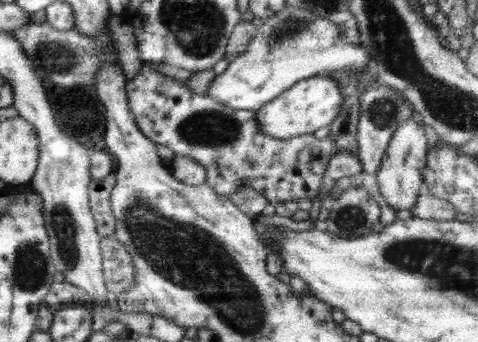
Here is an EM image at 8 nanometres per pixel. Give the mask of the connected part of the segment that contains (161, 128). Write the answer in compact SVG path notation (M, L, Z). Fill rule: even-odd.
M143 62L138 74L127 82L126 94L136 125L144 136L156 144L168 146L176 155L191 158L202 164L207 172L205 183L219 195L228 197L238 188L250 186L275 205L278 202L299 201L302 198L312 201L320 194L326 166L336 153L335 142L332 139L318 139L313 133L288 139L270 137L262 133L260 123L256 119L256 111L235 110L206 93L195 94L182 81L158 73L150 65L146 65L146 62Z

